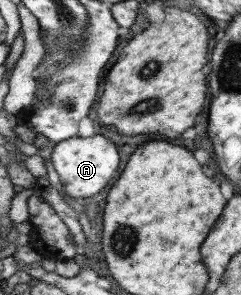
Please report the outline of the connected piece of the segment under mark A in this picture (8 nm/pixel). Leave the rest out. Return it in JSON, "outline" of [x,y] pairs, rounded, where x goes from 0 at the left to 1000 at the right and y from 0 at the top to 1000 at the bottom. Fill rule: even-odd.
{"outline":[[[419,458],[369,468],[303,461],[266,478],[245,478],[212,505],[207,522],[207,553],[237,583],[266,651],[315,681],[361,681],[394,654],[411,654],[461,614],[461,600],[490,597],[477,586],[494,559],[485,505],[477,505],[477,492],[461,478],[444,478]]]}

